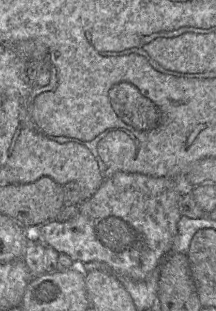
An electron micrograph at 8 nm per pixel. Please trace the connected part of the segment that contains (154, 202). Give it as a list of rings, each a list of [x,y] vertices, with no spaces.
[[[116,173],[94,195],[76,205],[78,214],[74,218],[41,225],[40,242],[67,255],[75,265],[99,261],[122,276],[142,281],[171,251],[181,218],[179,198],[186,190],[176,178]]]

